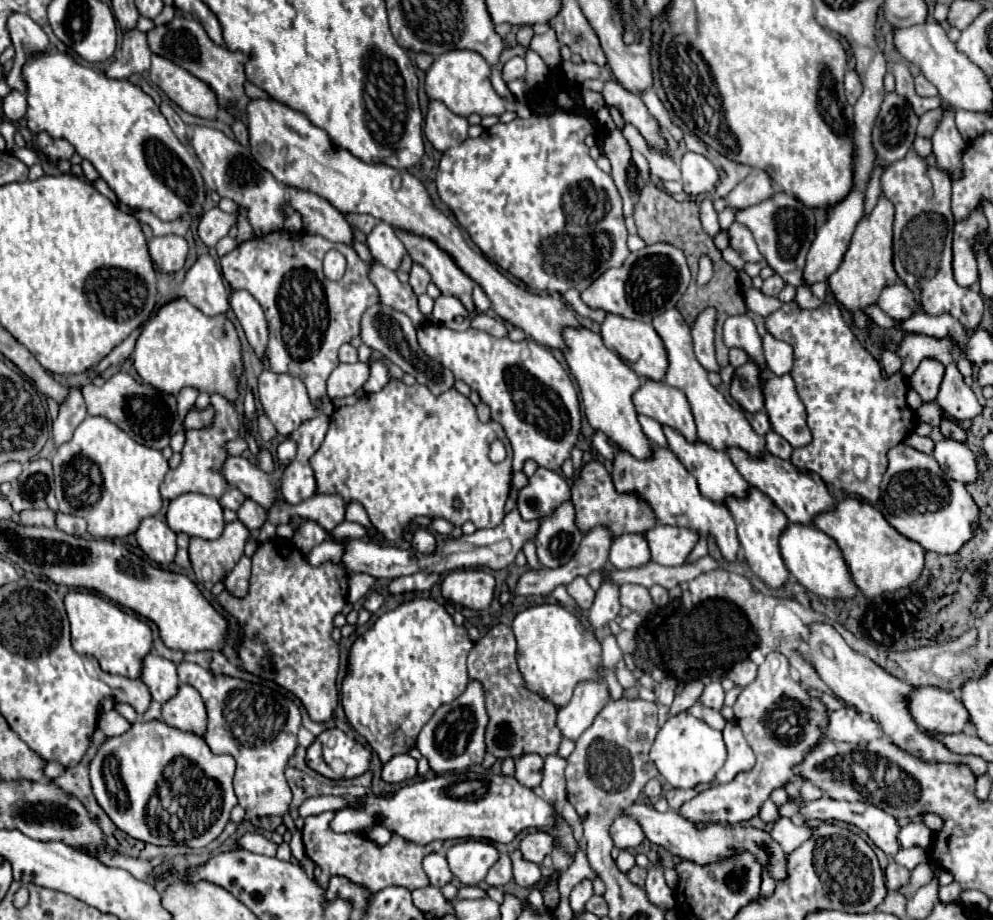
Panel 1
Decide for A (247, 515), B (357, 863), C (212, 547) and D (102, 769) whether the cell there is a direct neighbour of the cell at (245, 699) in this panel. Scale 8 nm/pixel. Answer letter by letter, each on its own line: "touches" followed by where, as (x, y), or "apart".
A: apart
B: touches (303, 844)
C: apart
D: touches (235, 766)

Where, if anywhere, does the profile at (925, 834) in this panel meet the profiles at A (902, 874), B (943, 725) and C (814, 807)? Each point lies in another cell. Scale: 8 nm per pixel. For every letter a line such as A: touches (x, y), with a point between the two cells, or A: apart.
A: apart
B: apart
C: touches (897, 838)

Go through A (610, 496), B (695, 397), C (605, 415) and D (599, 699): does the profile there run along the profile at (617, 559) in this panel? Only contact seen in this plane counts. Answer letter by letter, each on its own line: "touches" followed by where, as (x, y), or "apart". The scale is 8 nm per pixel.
A: touches (629, 533)
B: apart
C: apart
D: apart

